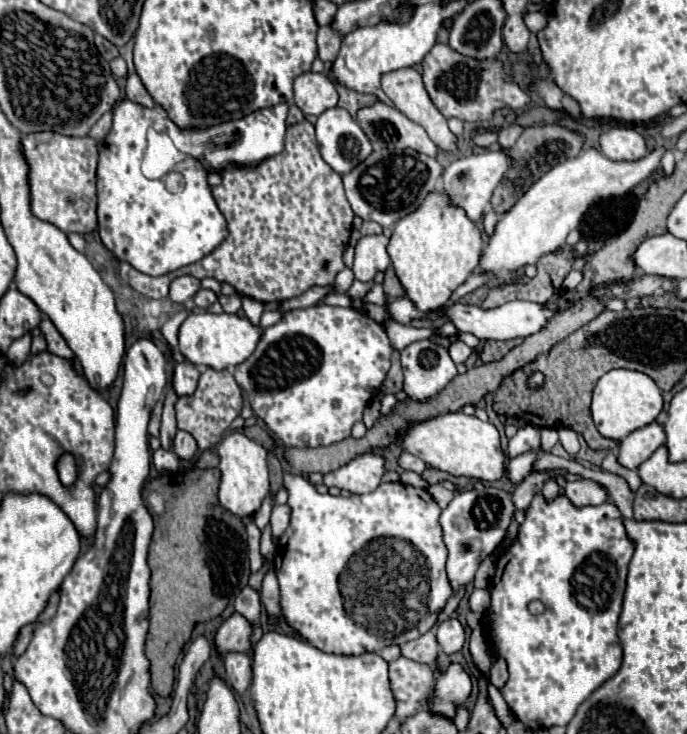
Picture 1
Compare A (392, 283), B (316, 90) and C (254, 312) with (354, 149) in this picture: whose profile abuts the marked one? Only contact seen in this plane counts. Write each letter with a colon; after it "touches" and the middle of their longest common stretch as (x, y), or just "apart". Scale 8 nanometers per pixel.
A: apart
B: touches (327, 109)
C: apart

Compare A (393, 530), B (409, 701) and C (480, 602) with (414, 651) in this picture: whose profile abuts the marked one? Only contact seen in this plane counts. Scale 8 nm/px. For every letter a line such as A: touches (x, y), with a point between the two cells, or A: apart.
A: touches (417, 637)
B: touches (418, 661)
C: apart

